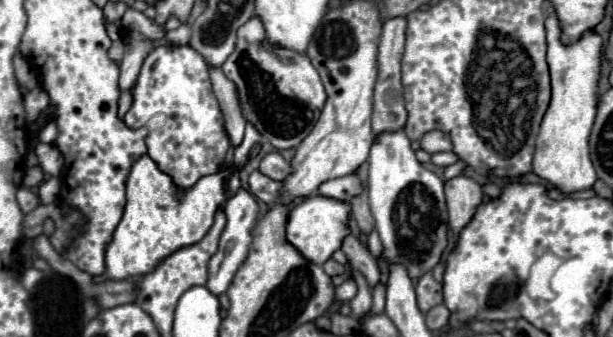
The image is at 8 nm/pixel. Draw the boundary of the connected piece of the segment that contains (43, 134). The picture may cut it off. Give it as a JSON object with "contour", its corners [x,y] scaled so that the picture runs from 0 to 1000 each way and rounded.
{"contour":[[[88,359],[75,365],[75,377],[72,377],[72,383],[65,389],[65,401],[62,401],[62,412],[65,412],[69,424],[88,424],[91,407],[95,407],[95,377],[91,377]]]}

